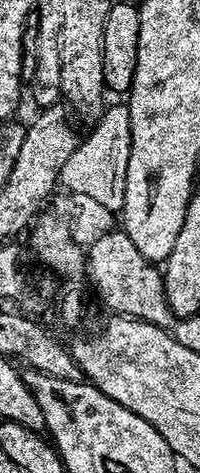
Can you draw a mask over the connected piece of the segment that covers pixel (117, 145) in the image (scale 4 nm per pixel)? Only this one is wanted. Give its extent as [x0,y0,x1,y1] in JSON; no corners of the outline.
[60,103,130,214]

